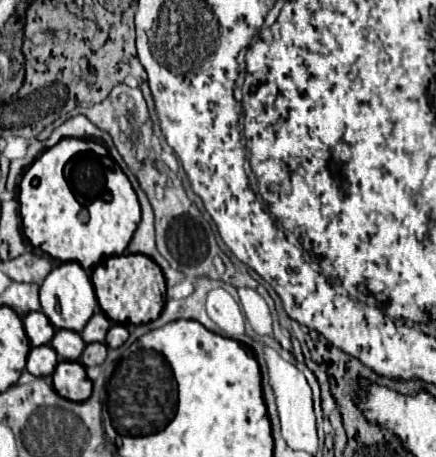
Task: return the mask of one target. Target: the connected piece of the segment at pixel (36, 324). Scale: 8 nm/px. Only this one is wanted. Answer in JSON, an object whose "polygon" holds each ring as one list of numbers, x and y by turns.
{"polygon":[[33,311,25,317,23,323,25,323,25,331,27,331,27,337,33,347,47,345,53,339,55,329,53,329,53,325,49,325,49,319,45,317,45,313]]}

